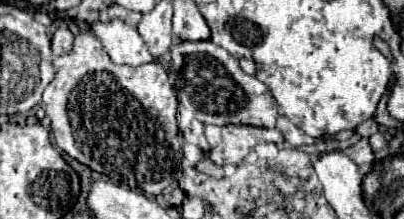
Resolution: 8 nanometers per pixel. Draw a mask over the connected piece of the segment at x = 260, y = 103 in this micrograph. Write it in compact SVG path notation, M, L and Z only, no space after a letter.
M182 41L170 47L172 67L178 75L180 89L190 97L196 107L196 119L212 125L252 125L272 129L276 127L276 101L268 87L252 75L246 75L238 59L212 41Z

